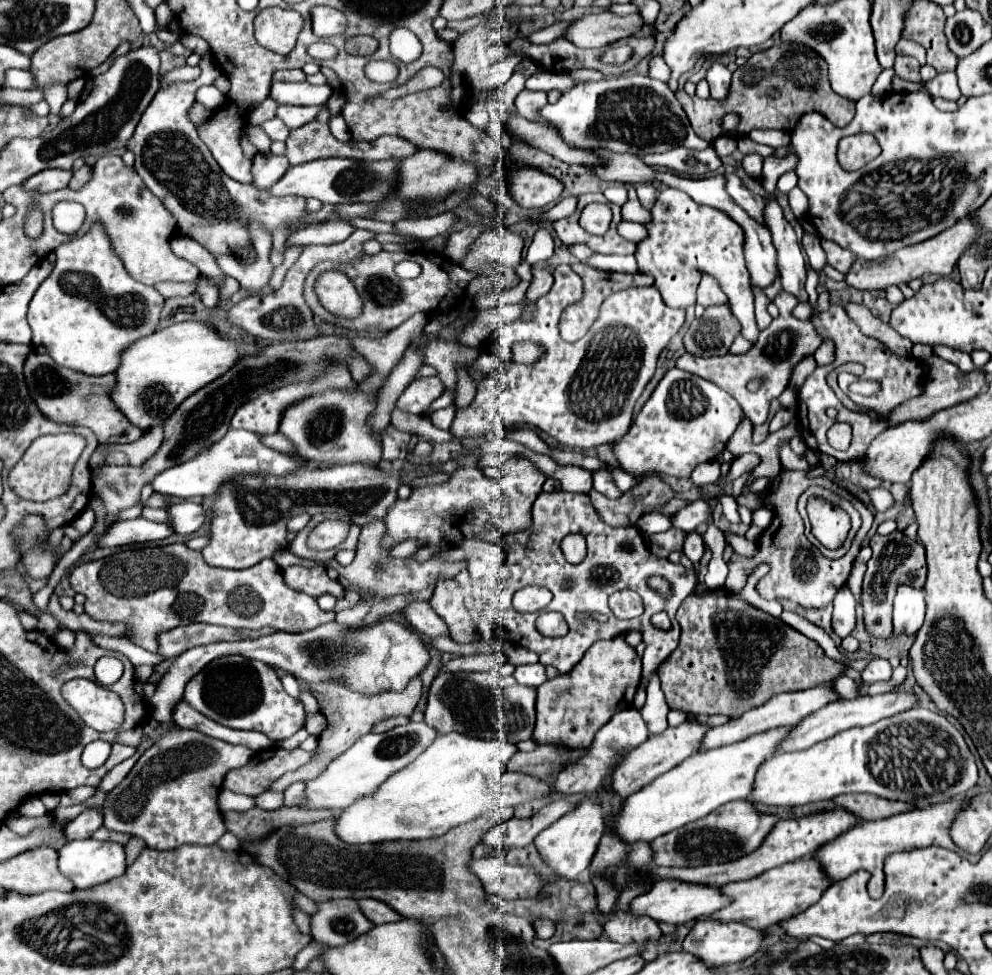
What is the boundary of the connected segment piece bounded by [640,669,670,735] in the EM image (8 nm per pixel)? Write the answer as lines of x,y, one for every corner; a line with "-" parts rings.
657,669
654,671
654,679
650,679
648,683
648,697
646,697
646,703
642,707
642,717
648,725
648,733
650,735
662,735
662,731
668,729
668,723
666,723
666,715
668,715
668,707
666,707
666,701
664,701
664,693
660,689
660,681
657,675

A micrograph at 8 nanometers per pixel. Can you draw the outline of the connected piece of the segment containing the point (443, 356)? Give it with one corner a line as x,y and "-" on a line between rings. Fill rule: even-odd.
430,339
426,345
420,345
424,351
424,363
436,367
438,377
446,385
446,389
454,389
456,385
456,365
470,365
478,357
478,349
462,347
456,341

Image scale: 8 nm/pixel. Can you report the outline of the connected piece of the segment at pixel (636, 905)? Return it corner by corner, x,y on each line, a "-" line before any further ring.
662,879
656,881
646,893
634,897
634,901
630,903
630,913
636,917
650,917
658,923
670,923
670,925
678,925
678,923
686,923
696,919
698,915
708,915
714,913
722,907
726,907
730,901
728,897
720,895
718,887
706,887
706,885
696,885
696,883
684,883
684,881
674,881
674,879

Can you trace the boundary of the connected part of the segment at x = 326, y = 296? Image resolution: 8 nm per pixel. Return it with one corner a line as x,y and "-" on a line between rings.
324,271
316,279
316,295
322,307
334,313
334,317
356,319
362,313
362,299
346,273

